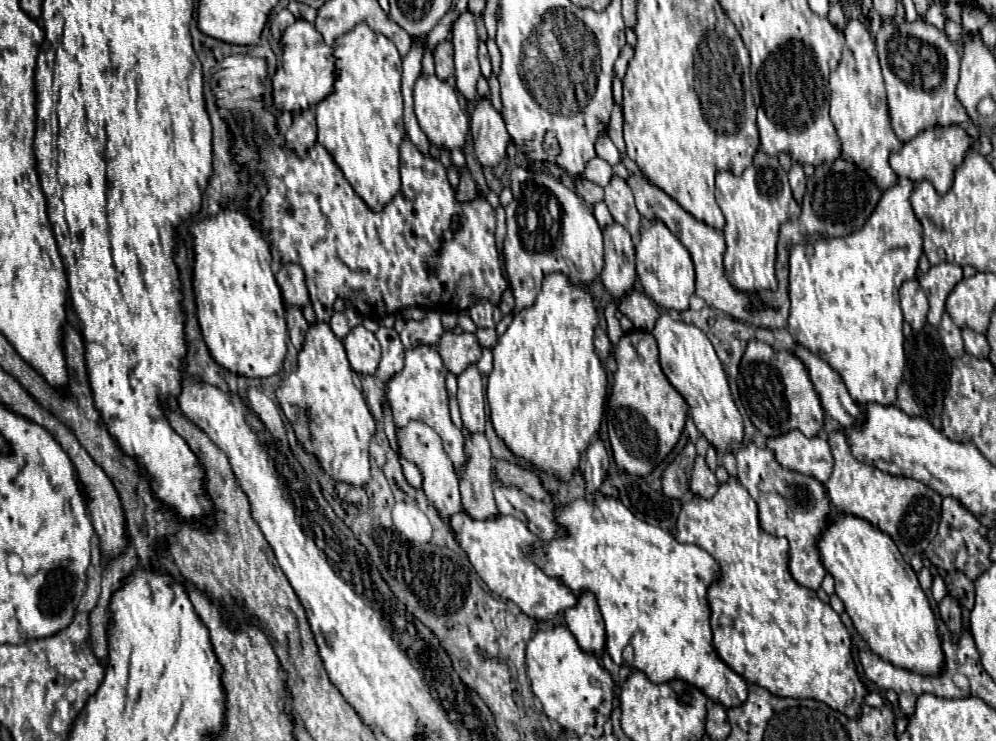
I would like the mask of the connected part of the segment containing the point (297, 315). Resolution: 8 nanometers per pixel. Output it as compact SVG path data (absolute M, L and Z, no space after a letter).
M290 305L286 307L286 321L288 321L288 331L290 331L290 339L294 343L296 349L302 347L302 341L306 337L308 331L308 321L302 315L302 309L298 305Z

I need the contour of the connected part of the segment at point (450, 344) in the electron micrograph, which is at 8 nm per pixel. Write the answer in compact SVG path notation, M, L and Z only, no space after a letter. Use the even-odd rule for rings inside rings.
M444 333L438 343L434 343L438 355L442 357L446 369L454 375L460 375L468 365L480 359L480 347L476 343L476 335L472 333Z

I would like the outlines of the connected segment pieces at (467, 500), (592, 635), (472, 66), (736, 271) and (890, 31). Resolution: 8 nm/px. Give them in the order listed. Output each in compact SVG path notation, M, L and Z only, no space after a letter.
M472 433L466 439L466 451L470 455L470 461L460 475L464 509L478 521L498 517L492 495L492 453L484 433Z
M584 593L578 597L578 605L564 613L566 625L576 637L578 645L586 653L604 653L606 647L606 629L602 615L598 611L596 599L592 593Z
M466 9L452 29L454 43L454 65L456 65L456 87L468 101L478 101L476 81L480 77L478 67L478 35L476 35L476 17Z
M758 149L758 153L754 155L754 163L740 177L732 177L728 175L728 171L718 173L716 201L726 217L724 267L732 287L746 293L754 293L760 289L777 289L774 265L778 227L784 221L798 219L800 215L800 205L792 195L788 175L778 163L778 157L770 157L762 153L762 149Z
M922 19L898 25L884 23L876 35L876 47L886 81L892 127L900 141L906 143L918 133L932 127L960 125L974 139L974 147L978 145L976 125L972 123L954 93L958 83L960 55L944 31L928 25Z

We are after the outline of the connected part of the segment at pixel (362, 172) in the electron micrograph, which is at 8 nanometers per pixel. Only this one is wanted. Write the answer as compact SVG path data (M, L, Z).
M358 23L334 47L334 91L316 107L318 143L322 143L364 203L382 211L400 189L398 149L406 135L402 119L402 59L390 39Z

